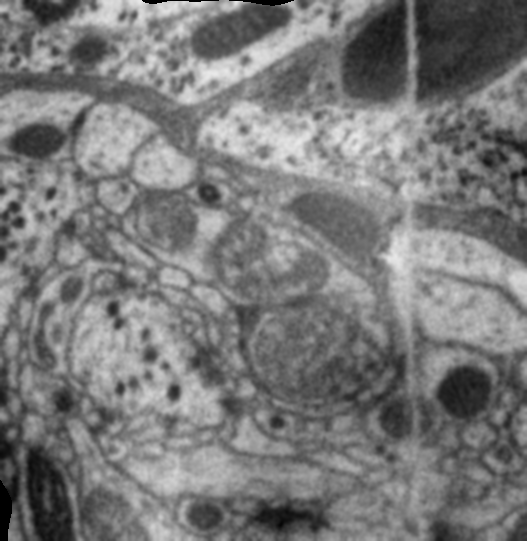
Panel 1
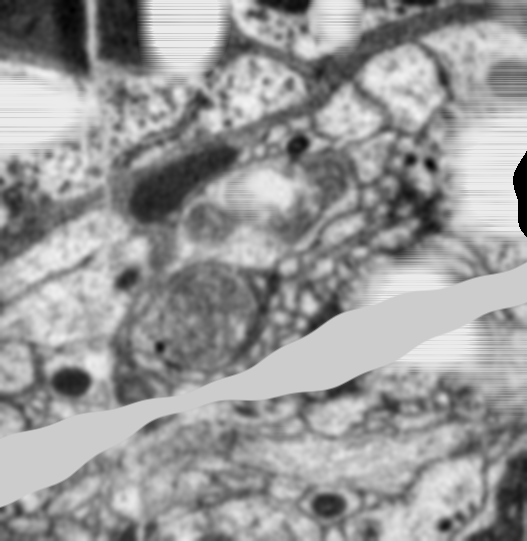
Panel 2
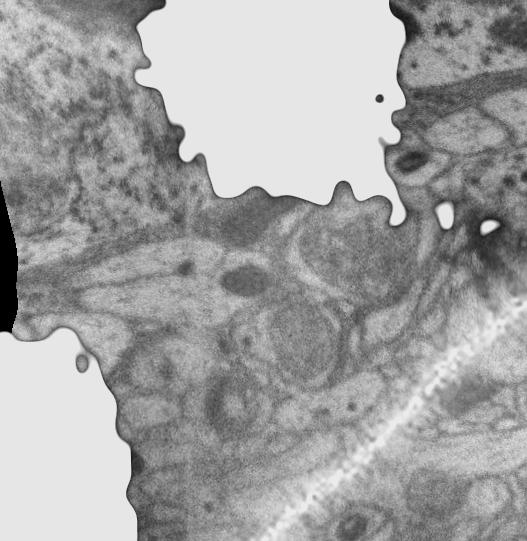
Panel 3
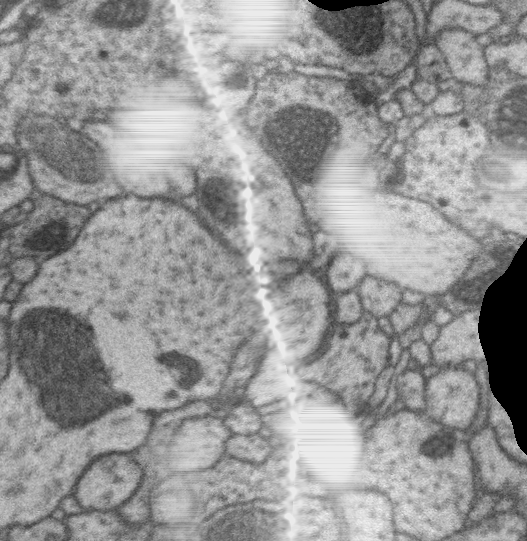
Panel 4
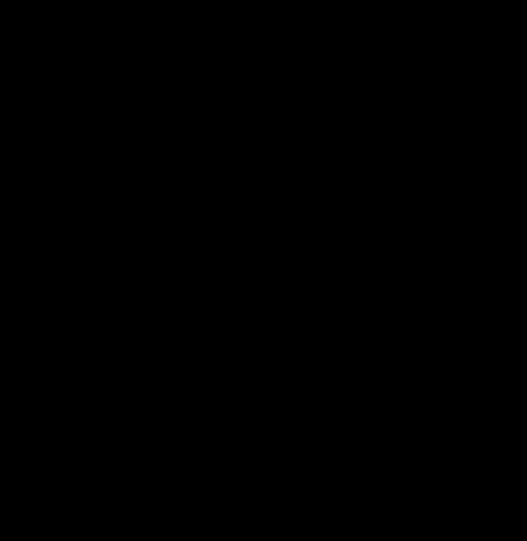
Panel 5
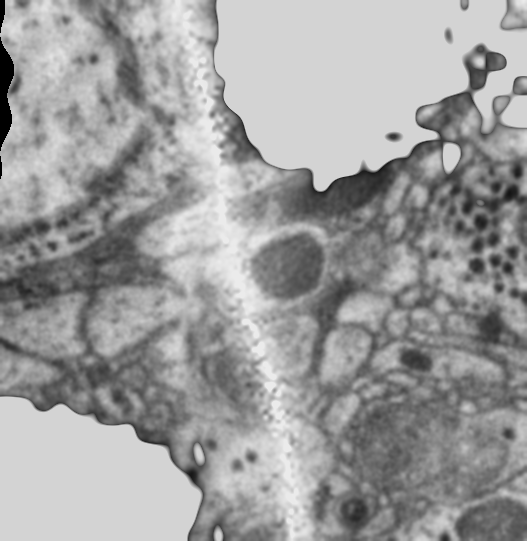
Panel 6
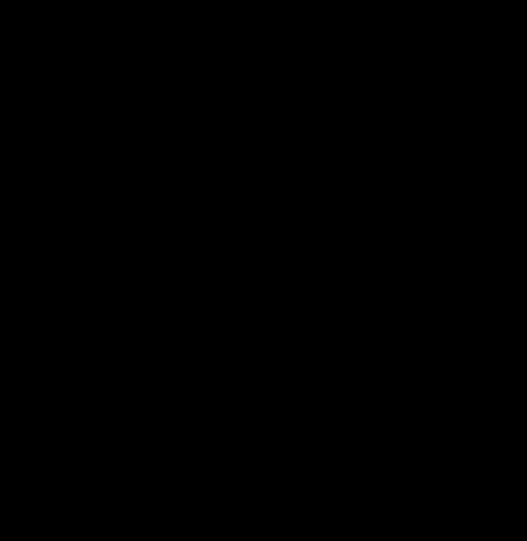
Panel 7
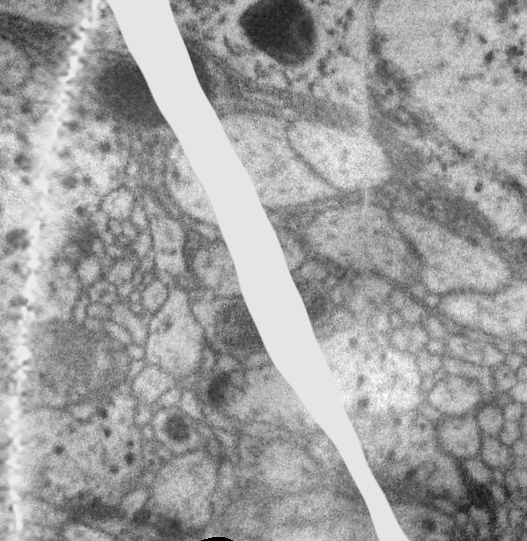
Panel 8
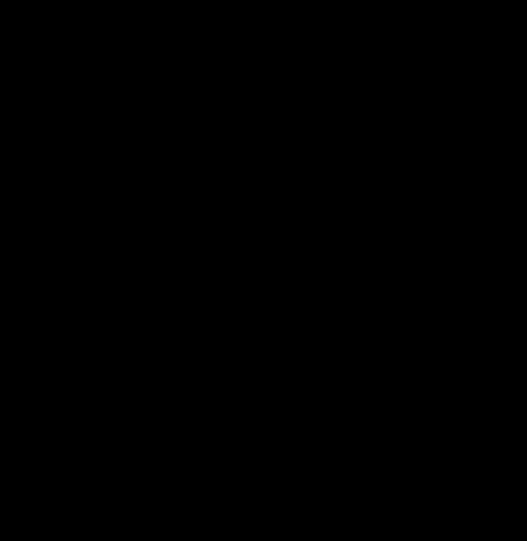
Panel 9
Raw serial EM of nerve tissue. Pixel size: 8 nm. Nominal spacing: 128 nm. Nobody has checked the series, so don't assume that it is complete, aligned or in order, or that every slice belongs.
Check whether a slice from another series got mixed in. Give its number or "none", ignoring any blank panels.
4

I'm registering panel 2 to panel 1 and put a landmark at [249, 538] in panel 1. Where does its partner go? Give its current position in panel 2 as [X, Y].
[297, 520]

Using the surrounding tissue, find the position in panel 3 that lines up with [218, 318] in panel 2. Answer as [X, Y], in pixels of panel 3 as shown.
[315, 339]

